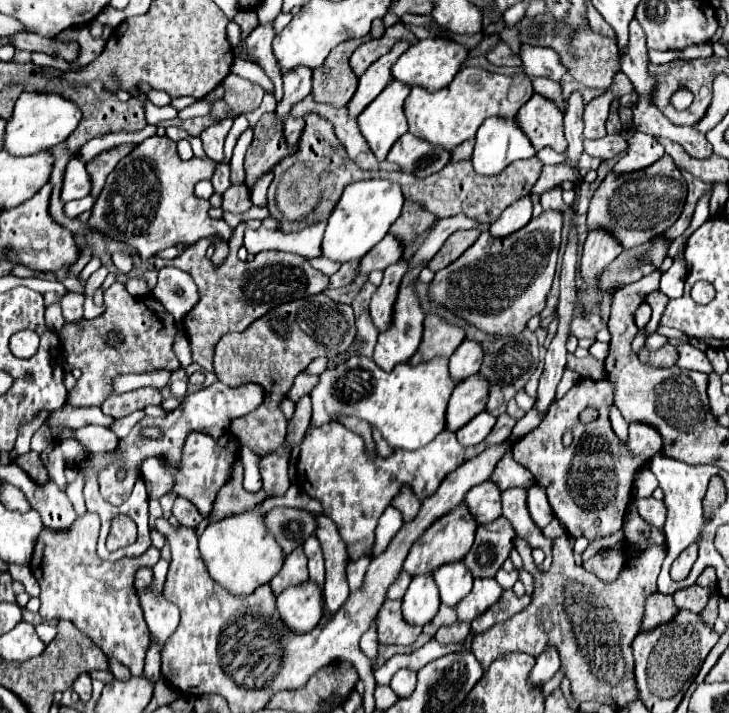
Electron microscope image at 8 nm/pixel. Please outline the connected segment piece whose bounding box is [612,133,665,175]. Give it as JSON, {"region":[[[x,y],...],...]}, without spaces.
{"region":[[[634,133],[634,137],[628,141],[628,153],[614,165],[612,173],[622,175],[630,171],[640,171],[642,167],[650,167],[664,154],[662,145],[654,137],[646,133]]]}

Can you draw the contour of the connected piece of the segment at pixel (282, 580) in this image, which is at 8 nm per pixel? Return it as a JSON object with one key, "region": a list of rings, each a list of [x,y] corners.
{"region":[[[297,547],[286,557],[282,571],[270,581],[270,587],[280,595],[288,585],[298,585],[308,581],[307,557],[302,547]]]}

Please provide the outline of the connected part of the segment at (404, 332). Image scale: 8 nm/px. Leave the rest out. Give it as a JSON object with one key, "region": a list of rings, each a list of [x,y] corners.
{"region":[[[414,267],[414,271],[408,271],[408,273],[402,277],[400,289],[398,289],[398,299],[396,299],[396,305],[394,305],[394,323],[390,323],[390,327],[378,335],[378,343],[376,343],[376,347],[374,347],[372,359],[374,359],[374,363],[376,363],[380,369],[384,369],[384,371],[392,371],[398,363],[410,361],[410,357],[416,353],[416,349],[418,349],[418,345],[420,345],[424,313],[422,313],[422,305],[420,305],[420,301],[418,301],[416,289],[414,289],[420,271],[422,271],[420,267]]]}

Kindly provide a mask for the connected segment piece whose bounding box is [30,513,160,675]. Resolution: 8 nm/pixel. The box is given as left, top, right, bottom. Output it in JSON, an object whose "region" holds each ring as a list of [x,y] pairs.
{"region":[[[86,513],[84,517],[78,517],[68,531],[54,533],[50,529],[42,529],[30,563],[30,571],[42,587],[40,615],[46,621],[72,621],[108,657],[116,657],[130,669],[132,675],[142,675],[150,633],[134,589],[134,573],[140,567],[154,567],[154,563],[160,559],[160,551],[150,547],[142,557],[120,559],[118,563],[102,561],[96,555],[98,527],[98,515]]]}

